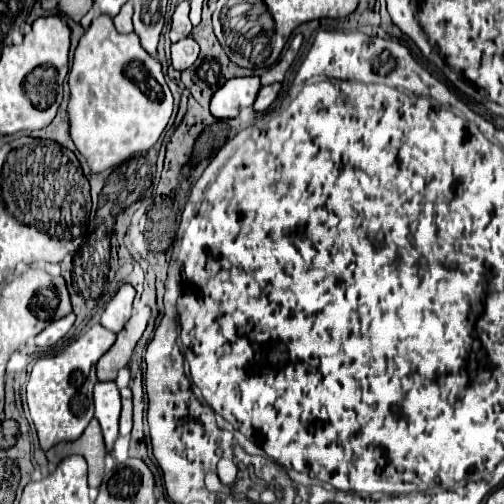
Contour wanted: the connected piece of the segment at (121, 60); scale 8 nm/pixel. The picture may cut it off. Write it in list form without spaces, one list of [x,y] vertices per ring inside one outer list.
[[[105,14],[97,16],[89,30],[81,36],[79,46],[73,56],[73,64],[67,76],[71,98],[67,104],[69,114],[69,130],[71,138],[77,146],[77,150],[85,156],[91,172],[103,172],[111,166],[117,166],[131,158],[137,152],[149,150],[165,130],[171,112],[173,112],[173,96],[169,92],[169,86],[165,82],[165,76],[161,72],[159,60],[149,56],[141,44],[139,36],[135,32],[131,34],[119,34],[113,26],[113,20]]]

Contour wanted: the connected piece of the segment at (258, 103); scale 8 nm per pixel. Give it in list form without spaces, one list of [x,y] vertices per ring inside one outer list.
[[[280,83],[263,86],[263,88],[259,90],[259,94],[257,94],[257,100],[255,100],[253,108],[255,108],[257,112],[263,112],[263,110],[267,110],[267,108],[273,104],[273,100],[277,98],[277,94],[279,94],[280,90]]]

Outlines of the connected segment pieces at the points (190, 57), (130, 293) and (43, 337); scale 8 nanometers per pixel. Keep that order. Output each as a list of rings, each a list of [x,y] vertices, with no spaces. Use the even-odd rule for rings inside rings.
[[[187,36],[175,44],[171,44],[171,58],[173,58],[173,68],[175,70],[187,70],[199,56],[199,44]]]
[[[123,284],[113,296],[113,300],[107,304],[105,312],[101,314],[101,324],[115,334],[121,332],[127,320],[131,318],[133,298],[135,298],[135,288],[131,284]]]
[[[73,312],[67,314],[65,318],[59,318],[57,322],[51,322],[41,334],[37,334],[37,338],[35,338],[37,346],[41,346],[41,348],[43,346],[53,346],[57,340],[61,340],[71,330],[73,322],[75,322],[75,314]]]

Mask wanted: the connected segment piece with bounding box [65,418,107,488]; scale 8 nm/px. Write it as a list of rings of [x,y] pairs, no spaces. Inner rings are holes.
[[[93,418],[81,438],[65,444],[67,454],[79,454],[89,464],[89,486],[97,488],[103,480],[103,466],[105,466],[105,444],[101,436],[99,422]],[[69,448],[69,450],[67,450]]]

